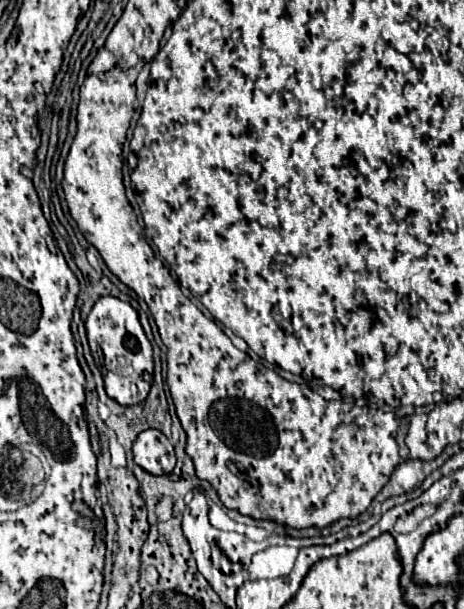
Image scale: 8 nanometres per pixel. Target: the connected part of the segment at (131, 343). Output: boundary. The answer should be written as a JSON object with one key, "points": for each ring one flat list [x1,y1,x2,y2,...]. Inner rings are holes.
{"points":[[101,297,91,309,85,321,85,329,87,329,92,356,99,367,101,367,99,351,100,349,103,351,103,357,105,357,103,379,105,379,107,395,125,407,143,403,151,389,153,347,143,333,137,311,129,303,123,303,121,299]]}

